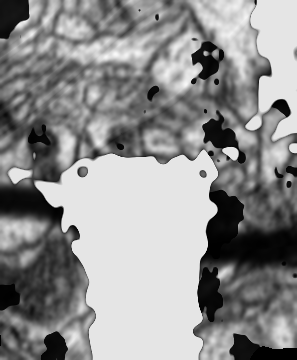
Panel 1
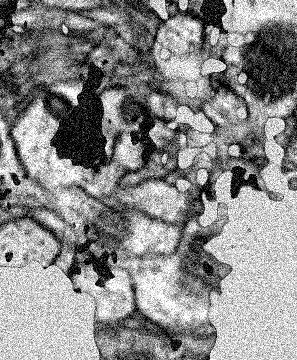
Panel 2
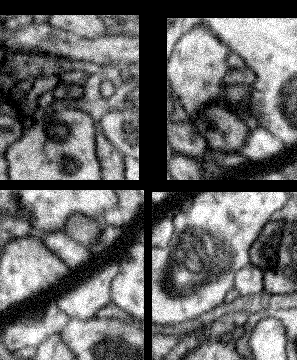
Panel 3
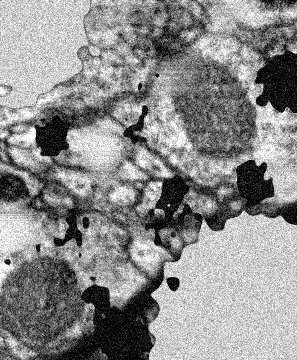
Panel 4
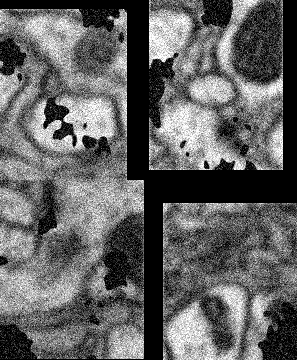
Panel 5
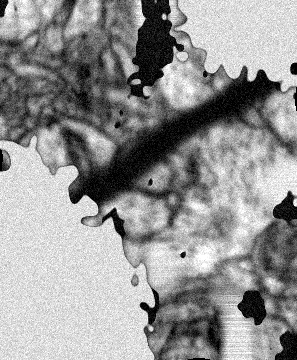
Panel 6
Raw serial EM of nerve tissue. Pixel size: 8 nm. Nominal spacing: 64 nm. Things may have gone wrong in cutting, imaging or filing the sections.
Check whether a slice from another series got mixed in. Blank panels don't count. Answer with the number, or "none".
4

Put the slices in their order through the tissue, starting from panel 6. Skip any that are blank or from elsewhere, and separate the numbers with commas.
6, 5, 2, 3, 1

